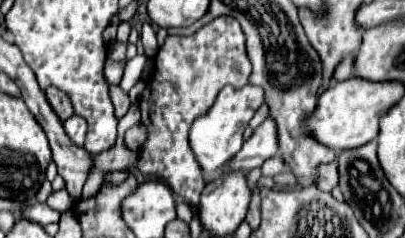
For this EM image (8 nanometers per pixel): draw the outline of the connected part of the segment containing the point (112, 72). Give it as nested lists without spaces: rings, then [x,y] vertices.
[[[107,58],[105,60],[105,66],[103,66],[103,74],[105,74],[105,78],[107,78],[107,82],[113,82],[113,84],[119,84],[119,80],[121,80],[124,67],[127,59],[123,62],[114,62],[113,60]]]

